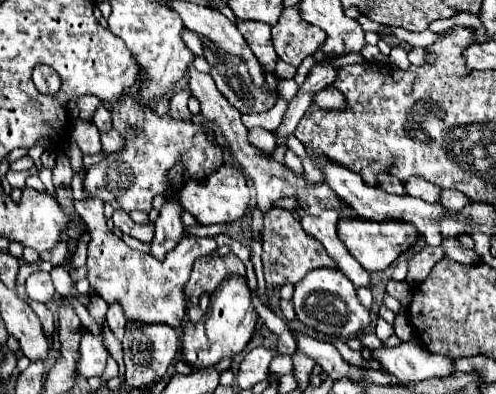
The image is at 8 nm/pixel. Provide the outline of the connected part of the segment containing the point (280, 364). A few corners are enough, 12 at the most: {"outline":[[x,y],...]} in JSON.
{"outline":[[276,356],[270,364],[270,376],[292,372],[290,356]]}

